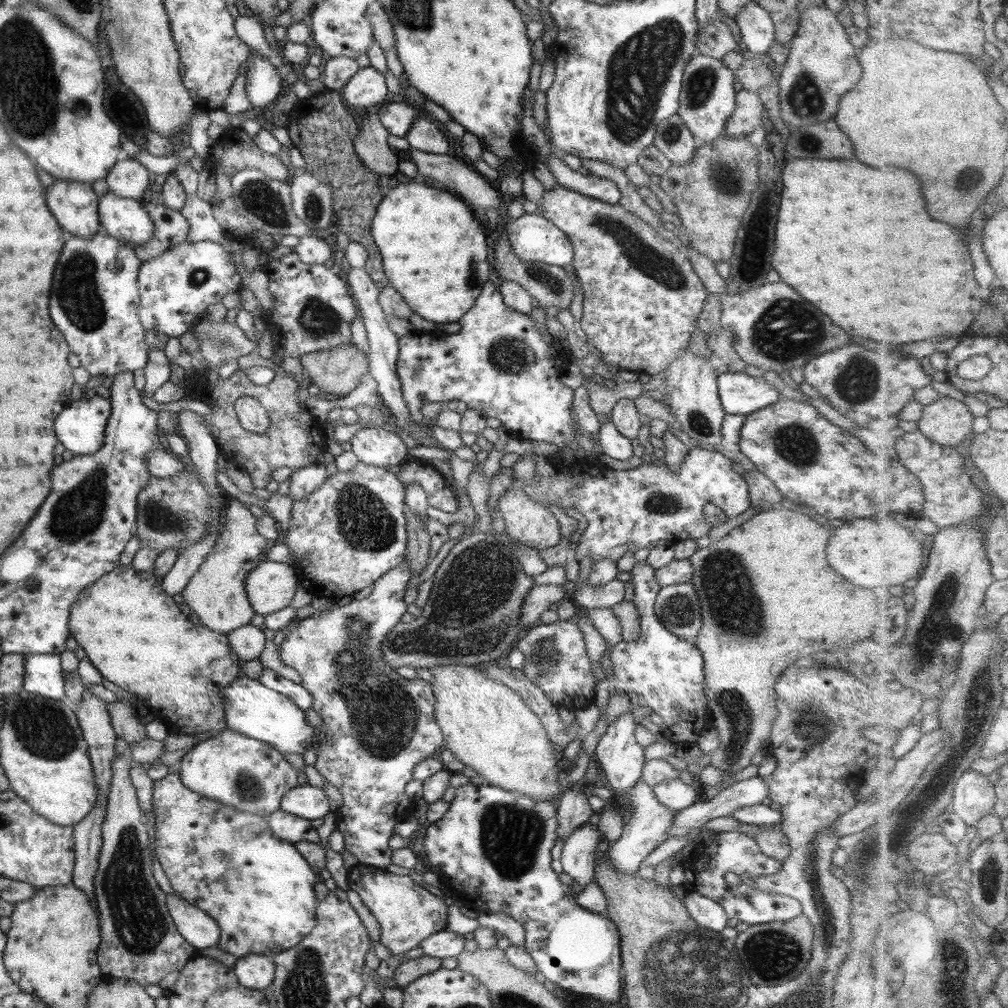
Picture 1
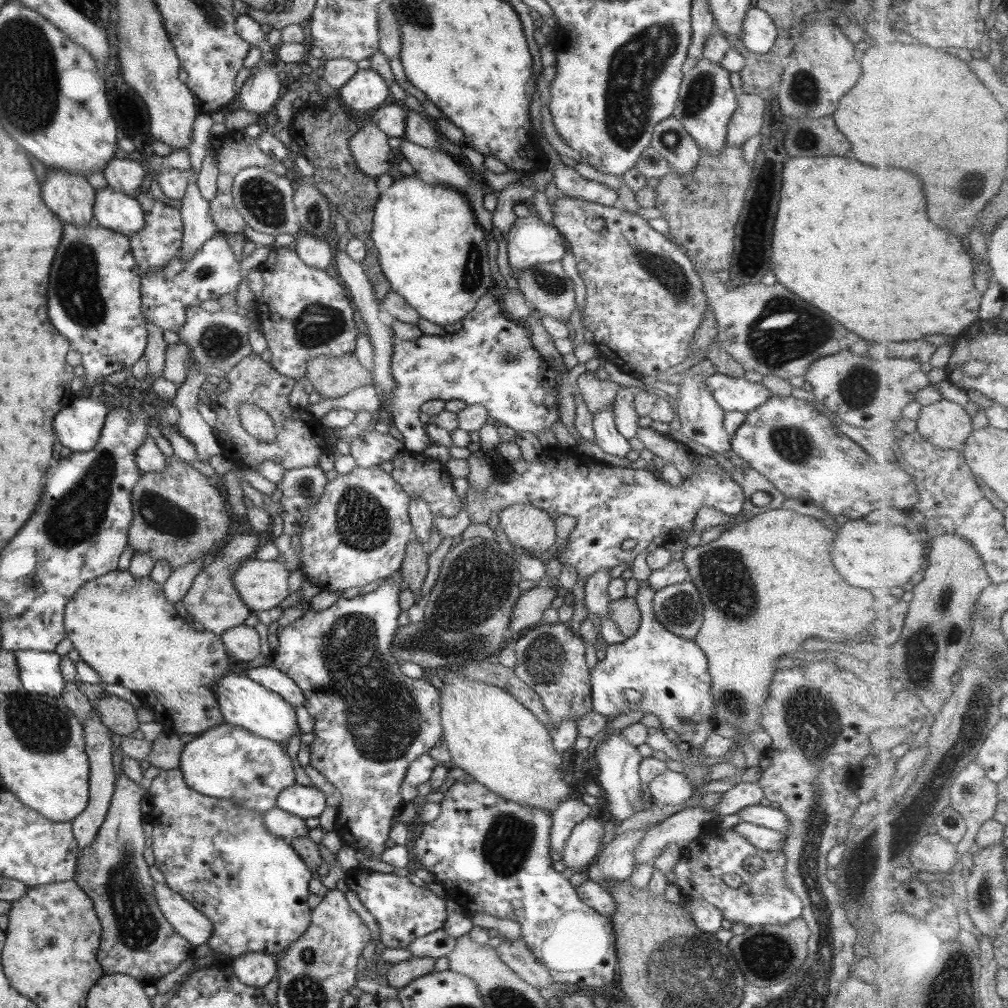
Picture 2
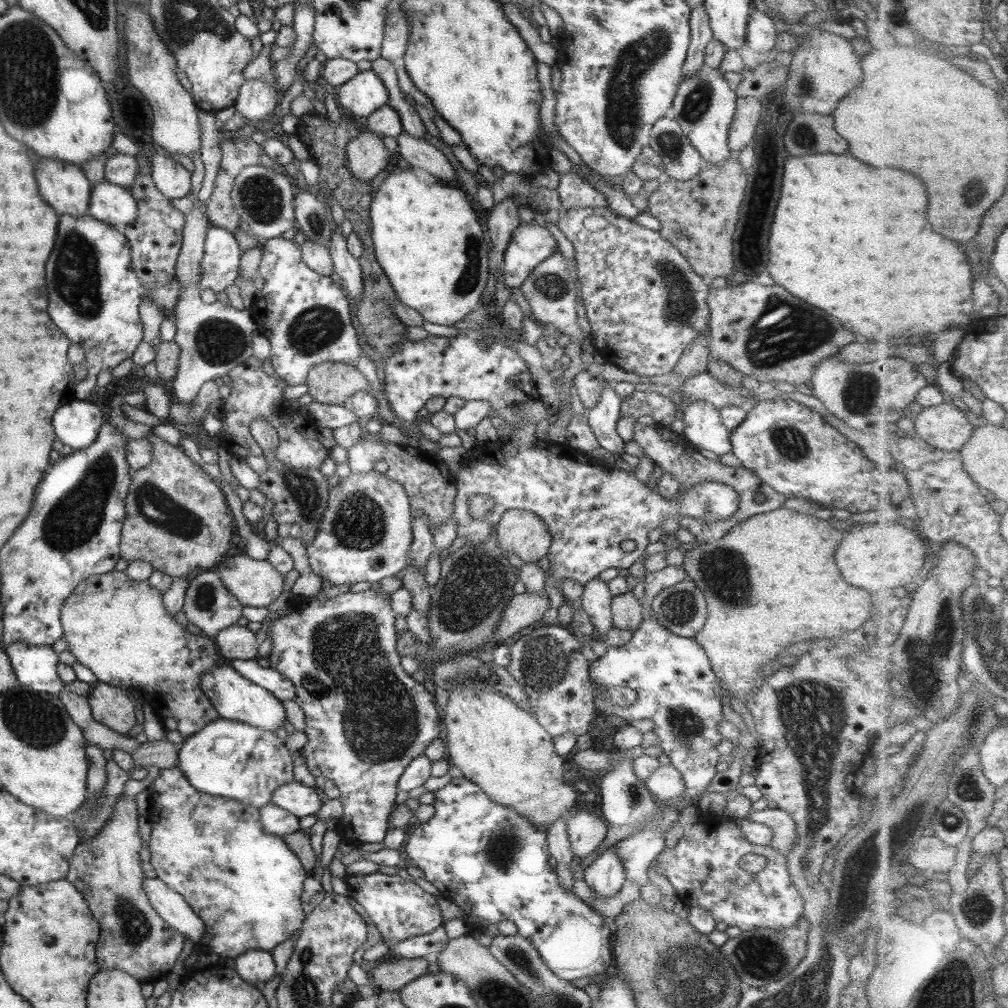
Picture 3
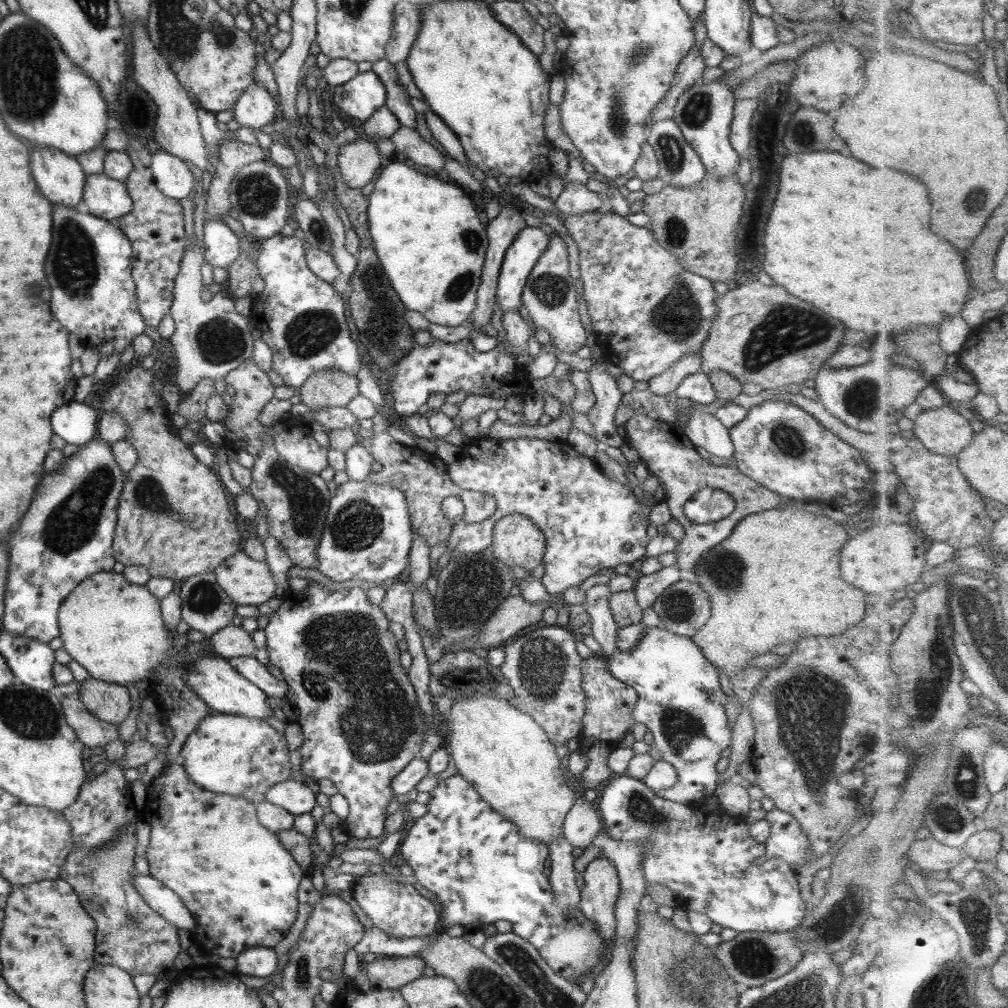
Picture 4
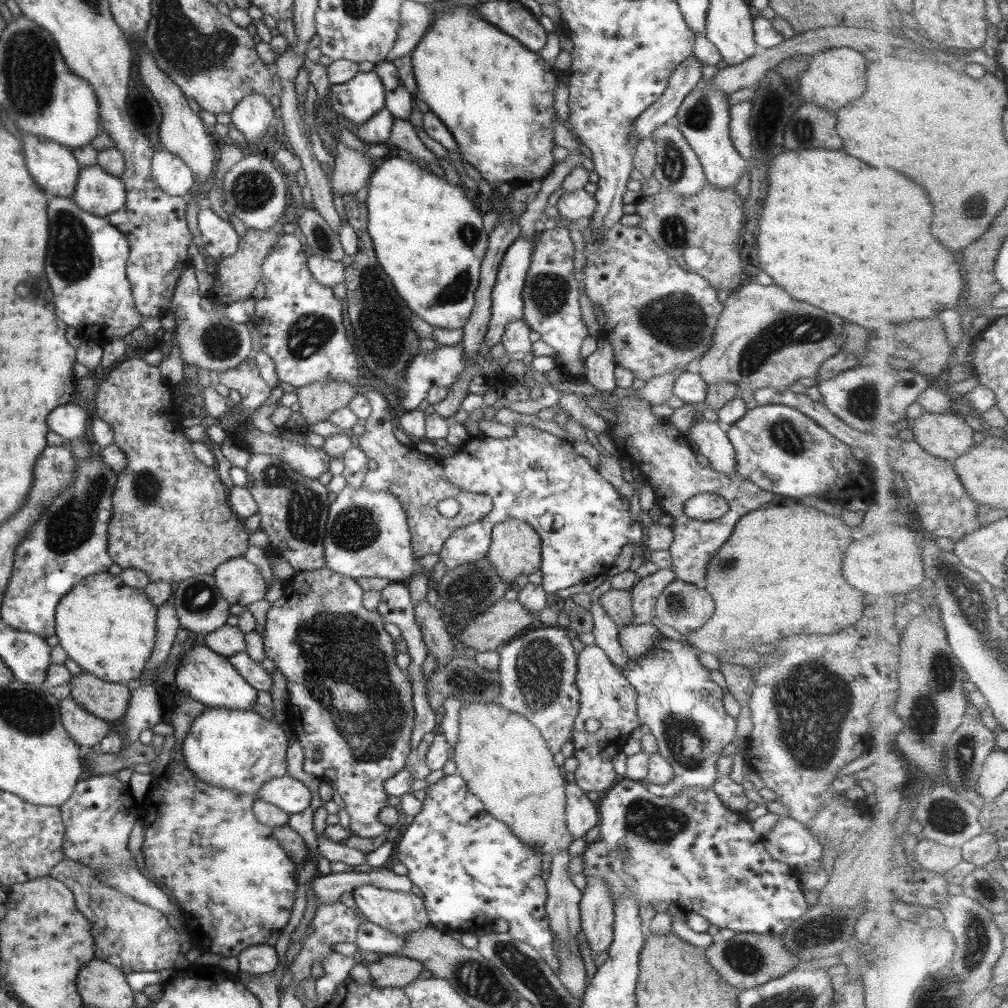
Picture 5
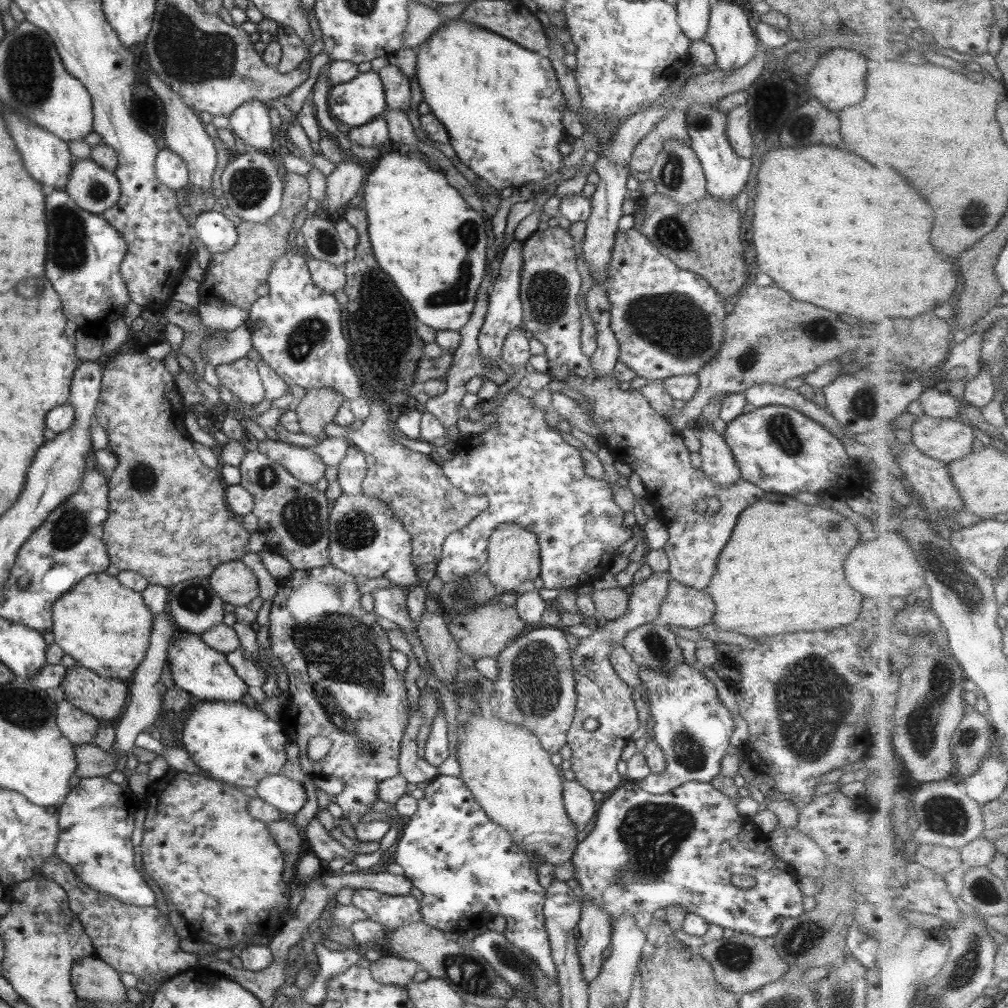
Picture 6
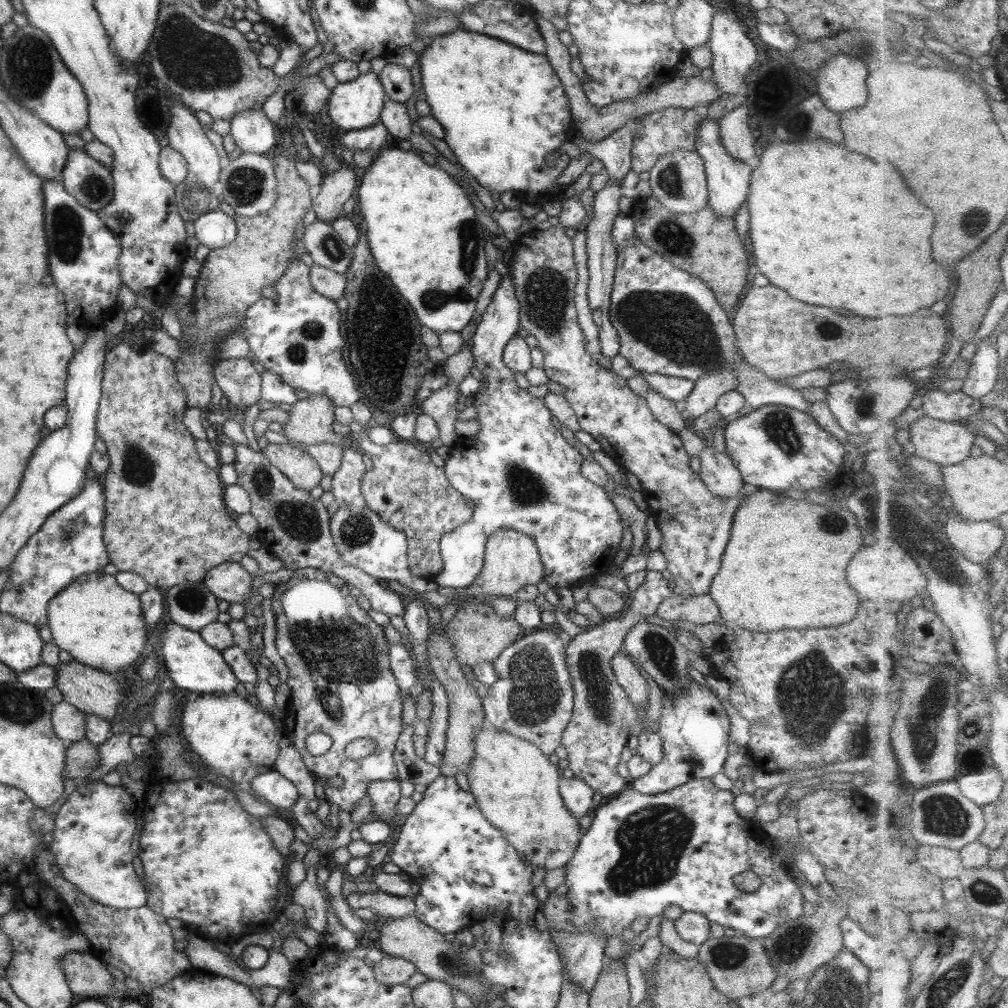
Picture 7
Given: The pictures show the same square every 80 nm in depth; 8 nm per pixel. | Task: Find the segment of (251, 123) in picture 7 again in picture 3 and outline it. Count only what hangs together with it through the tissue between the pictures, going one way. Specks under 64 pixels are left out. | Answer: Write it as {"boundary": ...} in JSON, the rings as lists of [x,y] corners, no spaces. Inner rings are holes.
{"boundary":[[[247,80],[239,87],[233,108],[247,121],[262,124],[277,110],[279,98],[276,86],[259,80]]]}

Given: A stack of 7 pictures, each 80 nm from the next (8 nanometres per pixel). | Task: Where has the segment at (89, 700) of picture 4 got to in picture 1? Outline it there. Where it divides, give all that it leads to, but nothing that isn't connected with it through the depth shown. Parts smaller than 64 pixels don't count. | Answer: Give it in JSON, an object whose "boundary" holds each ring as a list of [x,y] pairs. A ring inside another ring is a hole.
{"boundary":[[[121,701],[104,703],[109,724],[117,738],[131,744],[146,738],[144,726],[139,723],[135,709]]]}

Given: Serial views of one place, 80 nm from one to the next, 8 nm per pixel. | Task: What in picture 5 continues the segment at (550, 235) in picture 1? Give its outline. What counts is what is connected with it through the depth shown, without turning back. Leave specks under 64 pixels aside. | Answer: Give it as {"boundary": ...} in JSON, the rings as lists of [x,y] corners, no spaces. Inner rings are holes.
{"boundary":[[[536,232],[524,239],[523,237],[517,237],[513,240],[512,244],[505,249],[500,266],[496,272],[497,281],[493,285],[490,292],[491,308],[490,319],[485,329],[482,341],[485,342],[487,348],[499,344],[502,339],[505,327],[512,320],[520,320],[523,313],[522,305],[522,288],[525,282],[525,275],[529,266],[530,250],[532,249],[533,241],[535,240]]]}

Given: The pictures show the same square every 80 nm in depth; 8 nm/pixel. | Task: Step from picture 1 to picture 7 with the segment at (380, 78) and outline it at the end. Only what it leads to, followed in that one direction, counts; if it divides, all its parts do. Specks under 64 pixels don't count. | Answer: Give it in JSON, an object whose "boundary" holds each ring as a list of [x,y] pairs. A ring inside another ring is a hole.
{"boundary":[[[359,74],[349,83],[338,83],[326,101],[327,116],[341,130],[361,130],[375,125],[386,100],[378,76]]]}

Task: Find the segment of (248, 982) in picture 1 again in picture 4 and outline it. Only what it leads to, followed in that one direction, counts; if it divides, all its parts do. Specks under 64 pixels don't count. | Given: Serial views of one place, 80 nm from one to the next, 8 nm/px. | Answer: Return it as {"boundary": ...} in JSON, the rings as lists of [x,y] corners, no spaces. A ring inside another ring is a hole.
{"boundary":[[[251,947],[242,950],[235,959],[235,971],[238,974],[259,976],[259,978],[269,976],[279,964],[273,949],[265,947]]]}

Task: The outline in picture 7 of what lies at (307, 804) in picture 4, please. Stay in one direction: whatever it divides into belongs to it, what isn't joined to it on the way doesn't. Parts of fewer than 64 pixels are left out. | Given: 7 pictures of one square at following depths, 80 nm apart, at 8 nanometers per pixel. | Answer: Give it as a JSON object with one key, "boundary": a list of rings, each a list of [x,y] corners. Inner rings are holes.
{"boundary":[[[276,770],[254,776],[248,785],[255,794],[259,794],[269,804],[288,810],[298,795],[293,784]]]}

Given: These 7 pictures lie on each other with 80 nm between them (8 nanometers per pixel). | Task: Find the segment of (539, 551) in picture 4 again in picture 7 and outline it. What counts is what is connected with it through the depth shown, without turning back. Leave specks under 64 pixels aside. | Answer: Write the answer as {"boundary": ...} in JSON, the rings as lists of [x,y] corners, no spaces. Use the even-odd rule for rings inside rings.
{"boundary":[[[500,528],[487,537],[483,566],[472,585],[473,595],[481,598],[515,598],[516,592],[527,585],[537,585],[543,577],[543,564],[530,536],[510,528]]]}

